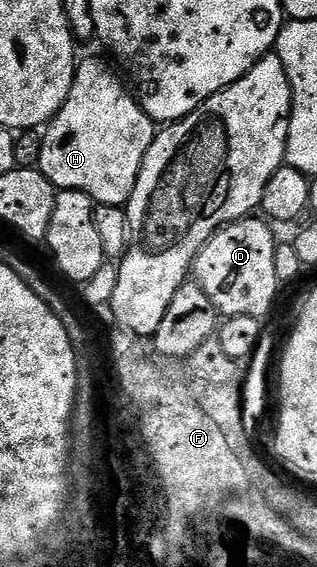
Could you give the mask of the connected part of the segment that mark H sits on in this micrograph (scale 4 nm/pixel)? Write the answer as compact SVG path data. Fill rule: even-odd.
M82 59L77 65L77 73L73 75L73 85L67 94L67 102L63 102L63 106L49 121L44 129L45 137L41 140L41 164L39 170L53 184L54 189L64 190L67 188L79 189L81 192L86 192L97 204L106 204L107 206L115 206L120 208L128 205L131 194L135 190L135 182L139 178L139 170L143 166L143 158L147 154L147 150L151 146L155 135L155 122L150 118L144 109L141 108L138 97L134 95L128 87L127 89L121 85L121 80L104 64L101 60L85 60Z

